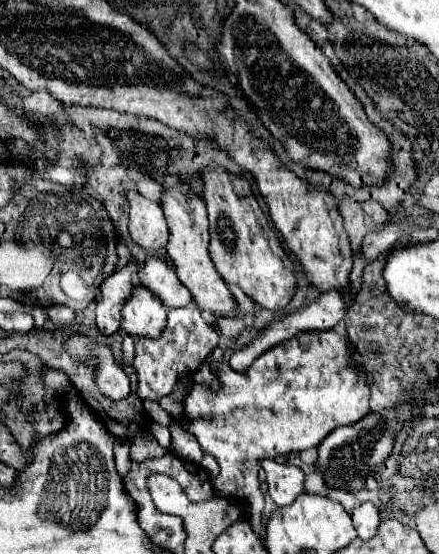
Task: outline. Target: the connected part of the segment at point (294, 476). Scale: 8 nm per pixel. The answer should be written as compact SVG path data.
M265 459L261 463L261 467L267 475L269 497L279 507L291 505L301 493L305 493L305 475L299 467L295 467L291 463L279 465L279 463L269 461L269 459Z

